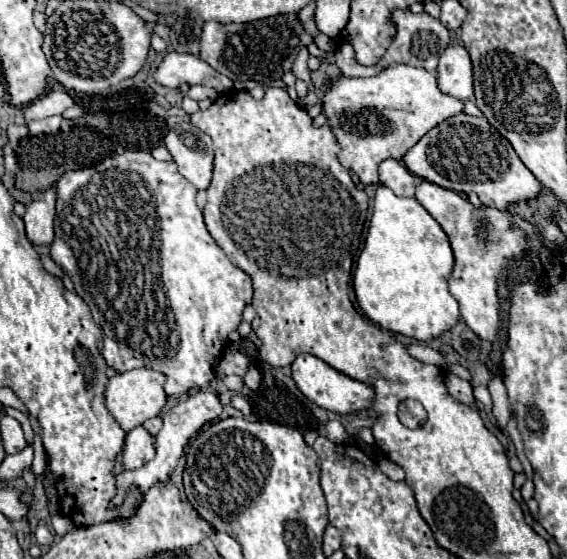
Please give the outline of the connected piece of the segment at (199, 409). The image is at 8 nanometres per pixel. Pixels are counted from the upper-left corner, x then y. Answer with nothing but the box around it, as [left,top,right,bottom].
[108,391,222,509]

